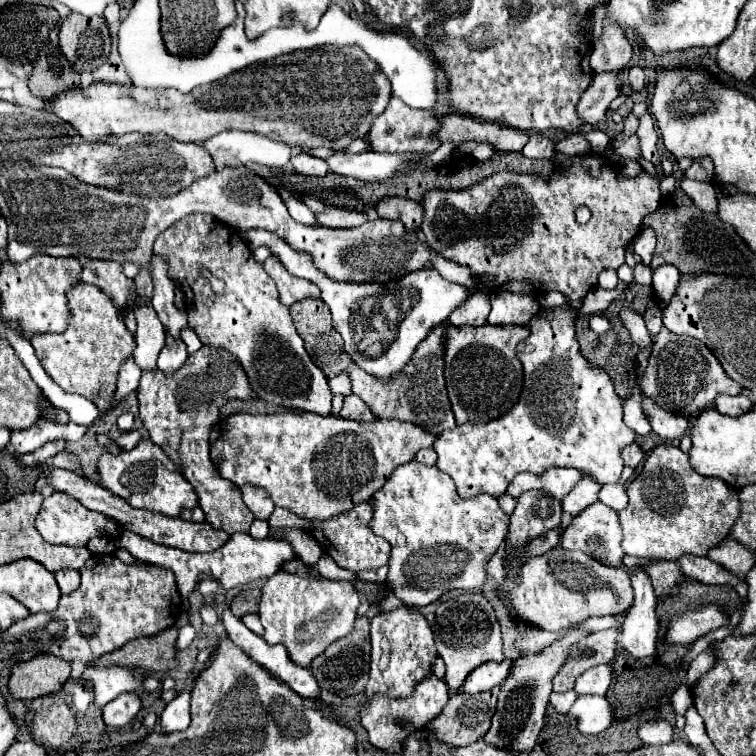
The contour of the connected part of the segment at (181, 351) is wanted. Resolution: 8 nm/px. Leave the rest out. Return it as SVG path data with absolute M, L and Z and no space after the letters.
M166 339L166 345L164 349L160 351L160 357L158 357L158 369L162 373L174 373L176 369L180 369L180 365L184 365L184 361L188 359L188 353L186 353L186 345L182 341L176 341L176 339Z

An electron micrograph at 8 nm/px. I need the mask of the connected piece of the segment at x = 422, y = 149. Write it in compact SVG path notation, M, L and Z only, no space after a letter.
M390 99L388 107L384 109L382 115L376 117L376 121L372 123L372 129L368 133L368 141L372 145L372 151L386 151L386 153L406 153L406 151L416 151L416 153L430 153L434 151L440 143L436 139L432 139L430 135L438 129L438 117L434 117L432 111L424 111L424 109L412 109L406 103L402 103L400 99Z

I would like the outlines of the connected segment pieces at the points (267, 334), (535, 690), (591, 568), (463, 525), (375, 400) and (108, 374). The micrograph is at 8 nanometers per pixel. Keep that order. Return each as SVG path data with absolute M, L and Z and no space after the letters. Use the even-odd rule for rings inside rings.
M192 213L156 237L154 255L160 255L168 263L168 277L172 283L180 283L186 295L188 327L198 335L202 345L226 349L238 359L258 399L330 415L332 391L324 371L318 369L306 353L288 307L278 299L274 281L262 263L254 259L252 251L236 239L236 233L232 239L232 231L214 215ZM208 275L226 283L224 295L216 295L210 289Z
M570 631L564 639L552 643L538 655L524 655L512 663L512 671L508 679L502 683L498 693L496 713L492 717L492 727L482 737L484 743L492 743L494 747L504 747L506 751L532 751L538 741L538 733L544 725L544 711L548 705L548 695L552 693L552 679L558 673L560 665L568 657L568 649L572 643L586 637L586 631Z
M556 547L540 557L530 557L522 565L522 583L504 583L500 587L502 601L514 607L514 617L534 623L546 631L562 631L588 617L616 615L632 605L630 575L626 569L606 567L582 551L566 551Z
M418 461L404 463L394 469L386 485L374 493L374 519L370 529L384 537L392 545L388 561L388 579L392 583L392 593L412 609L426 607L434 603L442 593L452 589L480 589L486 583L486 563L492 559L496 549L504 543L508 531L508 515L500 509L492 495L476 495L472 499L462 499L456 485L438 467L420 465Z
M444 325L436 327L430 331L430 335L418 345L416 355L410 359L410 363L396 375L396 379L388 385L380 383L360 367L352 367L350 379L352 379L352 393L358 395L378 419L400 419L418 425L420 429L440 435L446 429L456 427L452 407L446 395L444 387L444 349L442 349L442 339L444 339Z
M78 283L68 291L72 319L60 335L32 335L36 357L48 375L66 391L78 393L96 403L100 415L112 409L120 367L132 355L134 335L124 325L124 315L112 305L112 299L90 283Z

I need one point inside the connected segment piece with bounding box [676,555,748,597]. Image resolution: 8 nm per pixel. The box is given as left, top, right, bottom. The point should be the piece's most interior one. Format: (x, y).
(702, 569)

